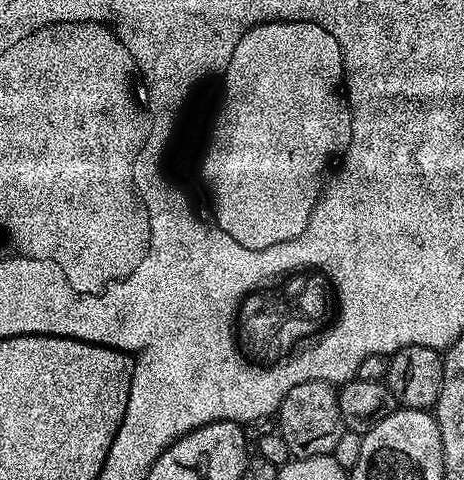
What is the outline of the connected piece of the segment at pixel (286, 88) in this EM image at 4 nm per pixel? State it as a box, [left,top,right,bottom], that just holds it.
[162,18,354,254]

